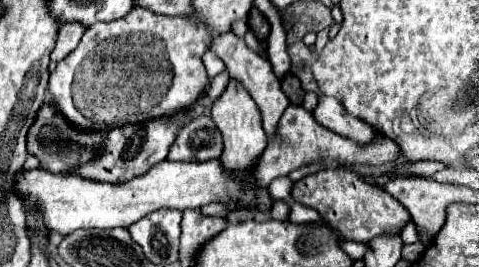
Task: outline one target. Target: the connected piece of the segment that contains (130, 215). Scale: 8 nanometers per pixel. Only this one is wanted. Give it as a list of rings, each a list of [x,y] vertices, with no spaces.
[[[218,160],[212,162],[158,162],[146,174],[132,178],[122,184],[106,184],[106,182],[88,182],[80,176],[58,176],[44,170],[30,170],[30,174],[20,172],[20,194],[24,198],[24,206],[38,206],[44,214],[44,224],[48,230],[56,230],[60,234],[72,234],[78,228],[128,228],[130,224],[138,222],[146,214],[160,210],[160,208],[174,208],[174,210],[188,210],[200,208],[210,202],[228,202],[232,194],[236,194],[236,182],[224,174],[224,168]]]

